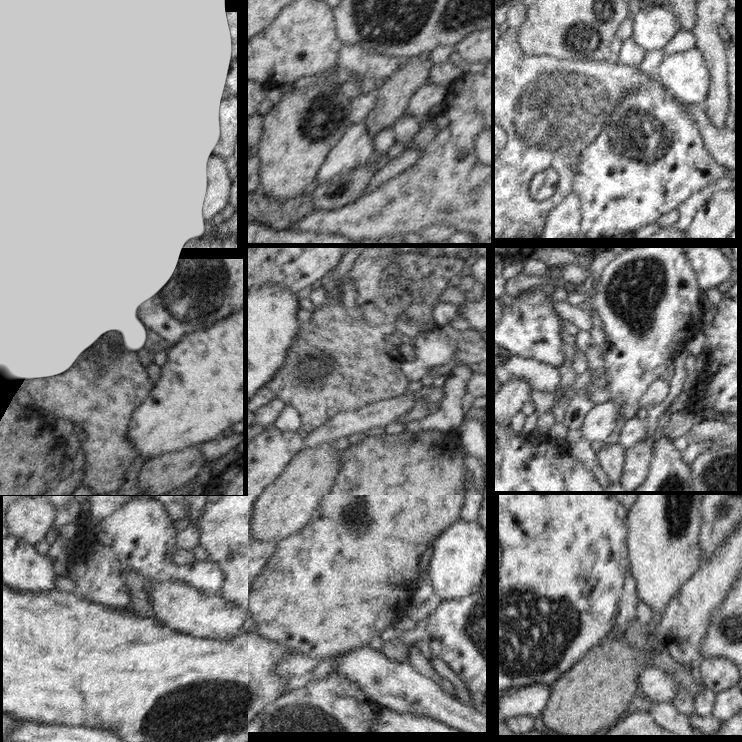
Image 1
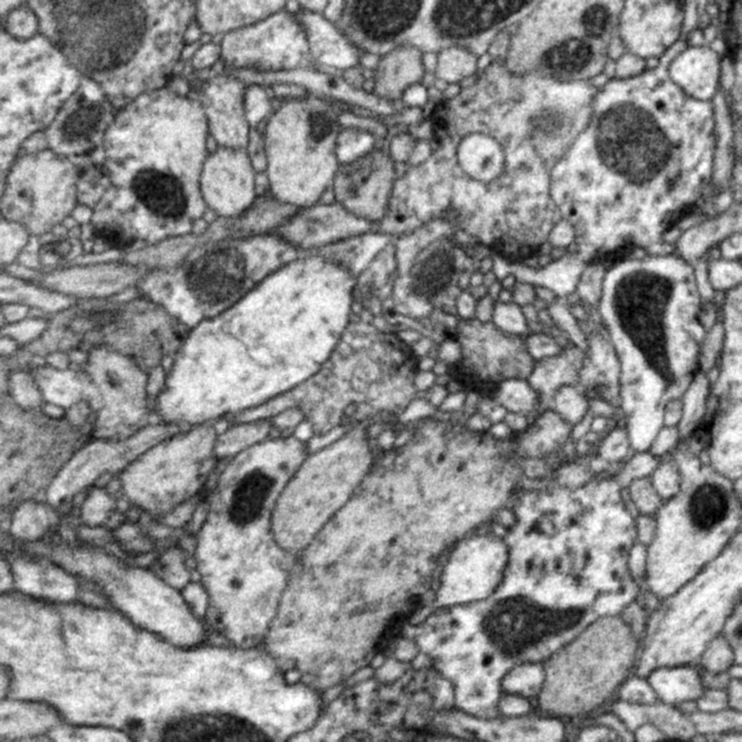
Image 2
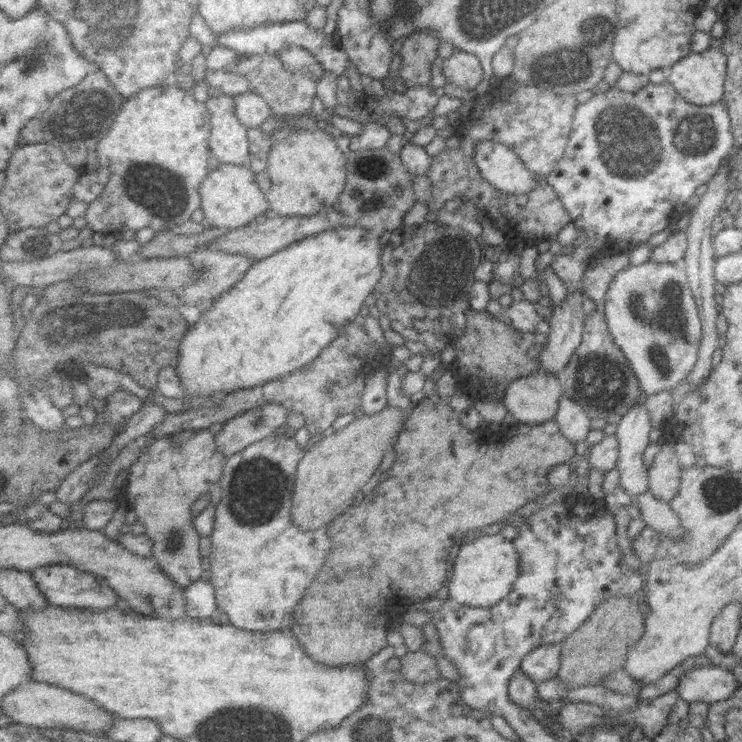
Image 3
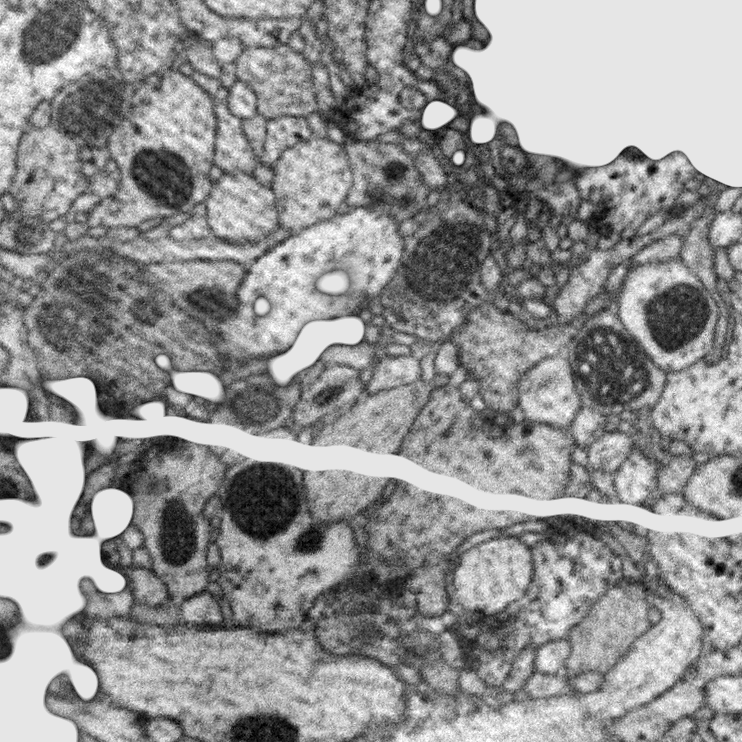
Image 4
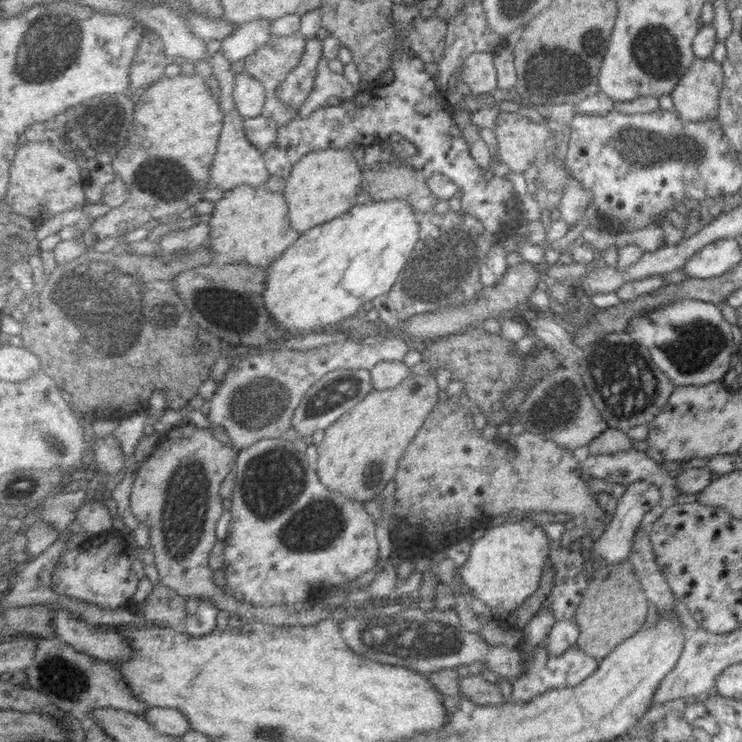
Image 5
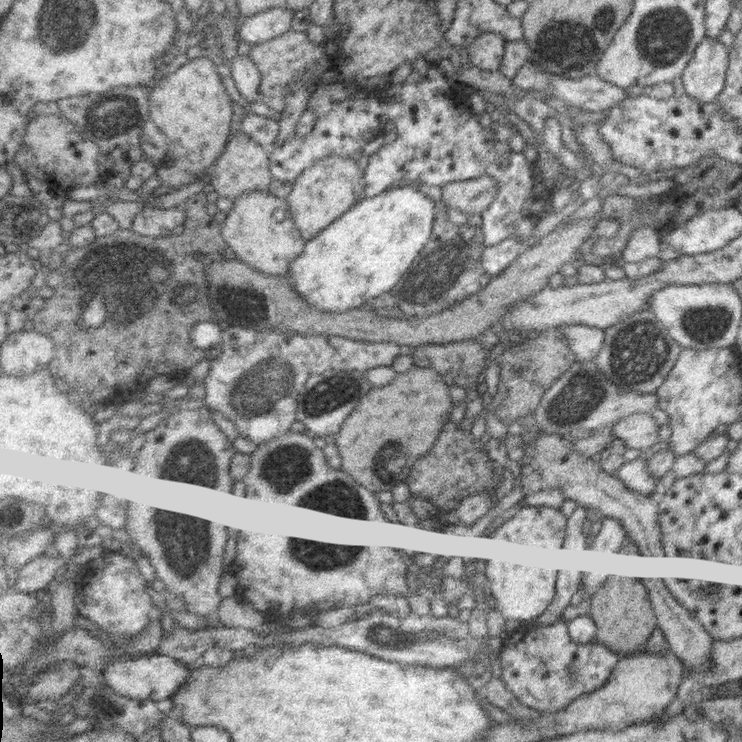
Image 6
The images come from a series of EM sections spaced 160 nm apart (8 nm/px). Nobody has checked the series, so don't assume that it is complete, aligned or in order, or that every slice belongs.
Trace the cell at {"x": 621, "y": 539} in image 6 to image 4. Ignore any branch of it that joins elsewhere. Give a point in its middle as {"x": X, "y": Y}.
{"x": 636, "y": 480}

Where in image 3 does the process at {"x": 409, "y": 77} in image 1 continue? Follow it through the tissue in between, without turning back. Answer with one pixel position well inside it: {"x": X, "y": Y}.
{"x": 418, "y": 54}

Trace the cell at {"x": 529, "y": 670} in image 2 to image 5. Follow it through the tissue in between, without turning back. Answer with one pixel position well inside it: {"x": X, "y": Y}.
{"x": 565, "y": 636}

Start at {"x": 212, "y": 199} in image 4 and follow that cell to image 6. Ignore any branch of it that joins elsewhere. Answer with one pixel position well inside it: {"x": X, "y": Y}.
{"x": 261, "y": 232}

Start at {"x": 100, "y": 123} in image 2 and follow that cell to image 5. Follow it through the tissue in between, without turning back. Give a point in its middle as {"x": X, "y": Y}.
{"x": 93, "y": 133}

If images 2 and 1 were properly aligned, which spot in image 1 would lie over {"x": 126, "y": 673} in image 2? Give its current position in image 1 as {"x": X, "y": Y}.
{"x": 132, "y": 666}

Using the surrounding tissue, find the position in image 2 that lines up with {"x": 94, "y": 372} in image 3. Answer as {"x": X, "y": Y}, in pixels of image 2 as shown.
{"x": 98, "y": 371}

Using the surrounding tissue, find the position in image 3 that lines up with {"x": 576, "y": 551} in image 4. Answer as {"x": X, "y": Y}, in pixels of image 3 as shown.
{"x": 577, "y": 545}

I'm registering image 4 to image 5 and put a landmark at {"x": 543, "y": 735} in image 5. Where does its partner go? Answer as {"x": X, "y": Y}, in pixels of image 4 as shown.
{"x": 545, "y": 741}

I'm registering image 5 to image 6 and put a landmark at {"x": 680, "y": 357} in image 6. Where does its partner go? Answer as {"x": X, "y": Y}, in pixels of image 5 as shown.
{"x": 674, "y": 387}

